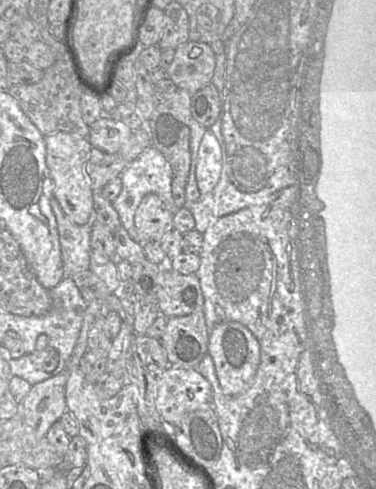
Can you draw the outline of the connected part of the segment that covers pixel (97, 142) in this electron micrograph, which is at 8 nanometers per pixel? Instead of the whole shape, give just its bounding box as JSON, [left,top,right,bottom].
[88,115,134,154]

